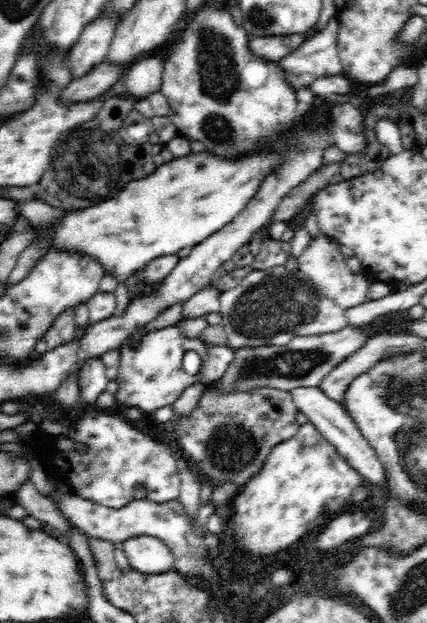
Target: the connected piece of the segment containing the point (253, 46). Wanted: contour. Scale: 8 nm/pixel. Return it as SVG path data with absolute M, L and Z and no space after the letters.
M291 33L283 36L252 36L249 49L269 61L278 62L299 48L311 33Z

